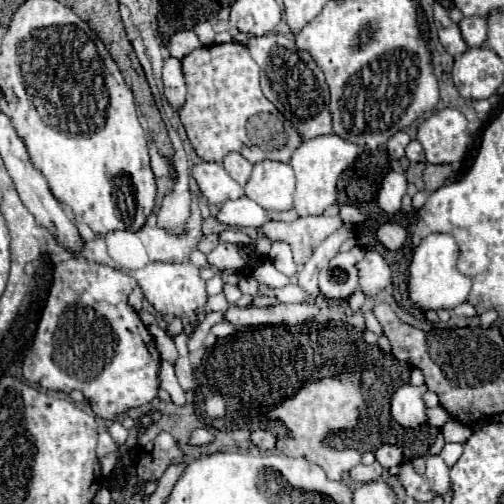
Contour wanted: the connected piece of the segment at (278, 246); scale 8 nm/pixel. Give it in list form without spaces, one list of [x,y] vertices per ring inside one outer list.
[[[276,241],[276,243],[272,245],[272,249],[270,249],[270,253],[268,253],[268,261],[270,261],[280,273],[284,273],[284,275],[296,275],[296,271],[298,271],[296,263],[292,261],[292,251],[290,251],[290,247],[288,247],[286,243],[282,243],[282,241]]]

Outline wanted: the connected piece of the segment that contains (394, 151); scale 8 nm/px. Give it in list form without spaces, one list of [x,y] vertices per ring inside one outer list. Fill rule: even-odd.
[[[402,131],[402,133],[396,133],[390,141],[388,141],[388,153],[392,159],[404,159],[404,149],[408,147],[410,143],[410,137]]]

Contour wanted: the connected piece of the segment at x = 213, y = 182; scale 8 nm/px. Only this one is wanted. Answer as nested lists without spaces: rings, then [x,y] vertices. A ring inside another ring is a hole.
[[[198,163],[192,169],[192,177],[208,203],[220,205],[228,199],[238,199],[244,195],[244,187],[238,185],[220,163]]]

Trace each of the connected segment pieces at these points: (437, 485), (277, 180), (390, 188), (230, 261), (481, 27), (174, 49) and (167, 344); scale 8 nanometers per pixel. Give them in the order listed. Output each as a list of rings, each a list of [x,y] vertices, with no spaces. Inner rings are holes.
[[[440,455],[428,457],[424,475],[418,475],[408,461],[402,463],[400,481],[408,495],[412,495],[416,501],[432,501],[434,497],[442,497],[452,489],[450,467],[442,461]]]
[[[260,161],[246,183],[246,197],[256,201],[262,209],[286,211],[292,207],[294,171],[282,161]]]
[[[390,171],[382,181],[382,189],[380,189],[380,195],[378,195],[378,205],[388,215],[394,215],[394,213],[400,211],[400,201],[404,197],[404,193],[406,193],[404,173]]]
[[[220,243],[214,251],[208,253],[208,263],[218,267],[220,271],[224,269],[240,269],[242,267],[242,257],[238,257],[238,247]]]
[[[464,17],[460,21],[462,37],[470,47],[484,47],[488,41],[488,23],[484,17]]]
[[[178,31],[176,35],[172,35],[168,43],[168,51],[176,59],[184,59],[188,53],[192,53],[198,47],[202,47],[202,43],[194,35],[194,31]]]
[[[150,325],[148,331],[150,331],[150,335],[154,337],[154,341],[156,341],[156,345],[158,345],[160,357],[162,357],[164,361],[168,361],[168,363],[174,363],[176,357],[178,357],[174,341],[172,341],[172,339],[170,339],[170,337],[168,337],[168,335],[158,327],[158,325]]]

